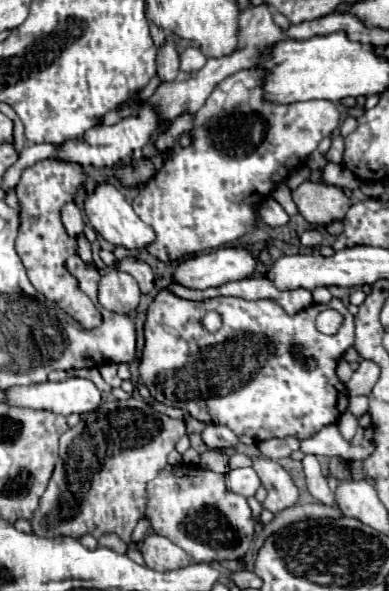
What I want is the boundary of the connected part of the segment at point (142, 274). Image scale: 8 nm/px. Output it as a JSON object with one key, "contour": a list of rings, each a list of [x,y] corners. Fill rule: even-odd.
{"contour":[[[128,255],[128,257],[120,259],[118,269],[130,273],[138,281],[142,293],[150,293],[152,291],[152,287],[154,287],[154,273],[152,273],[152,269],[150,269],[150,265],[146,261]]]}

